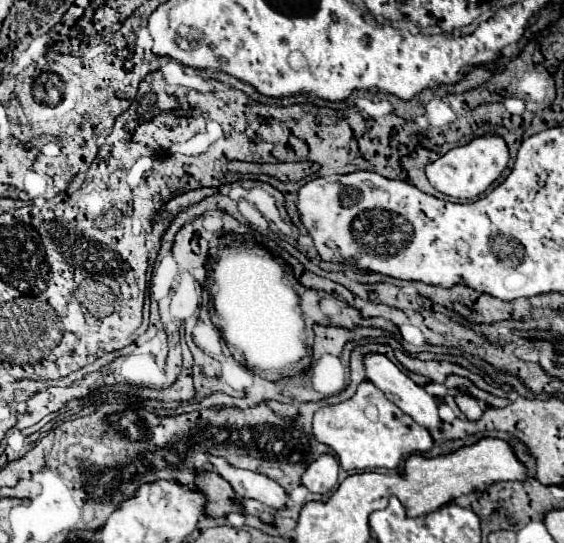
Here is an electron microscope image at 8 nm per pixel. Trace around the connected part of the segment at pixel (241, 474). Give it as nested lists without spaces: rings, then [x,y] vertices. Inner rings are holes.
[[[207,454],[207,458],[213,464],[215,472],[219,472],[233,486],[233,490],[239,496],[255,498],[273,510],[283,508],[287,504],[287,494],[275,480],[271,480],[259,472],[253,472],[253,470],[235,468],[225,458],[219,458],[213,454]]]

